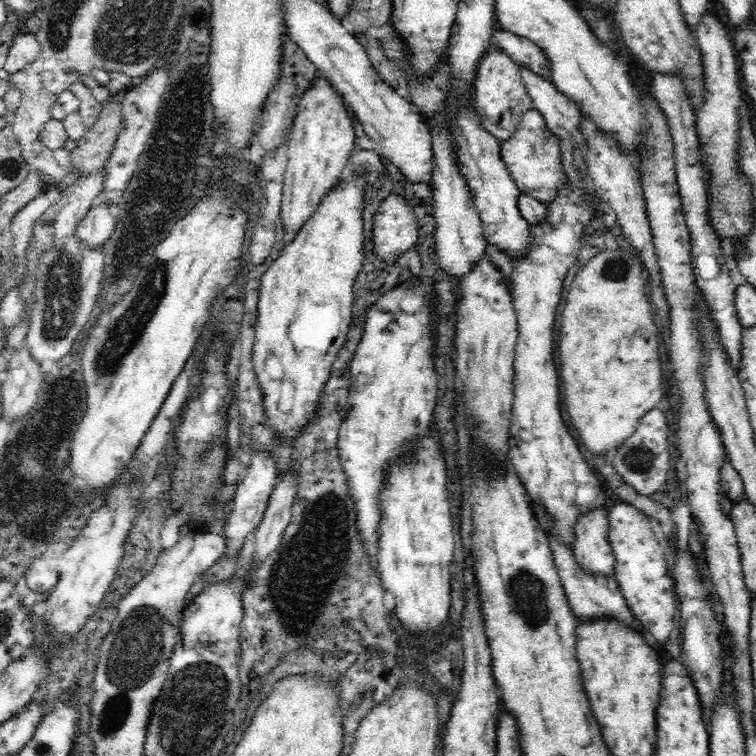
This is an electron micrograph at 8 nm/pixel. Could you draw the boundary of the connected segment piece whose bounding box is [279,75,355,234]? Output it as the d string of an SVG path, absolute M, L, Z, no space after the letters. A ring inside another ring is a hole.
M320 75L306 93L302 94L293 118L293 136L289 142L279 210L284 230L292 230L295 234L301 230L302 225L317 209L321 198L337 185L342 169L351 156L355 130L350 120L349 107L342 103L340 95L339 91Z

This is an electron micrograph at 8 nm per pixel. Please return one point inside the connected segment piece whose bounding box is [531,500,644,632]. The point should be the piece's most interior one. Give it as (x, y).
(589, 596)

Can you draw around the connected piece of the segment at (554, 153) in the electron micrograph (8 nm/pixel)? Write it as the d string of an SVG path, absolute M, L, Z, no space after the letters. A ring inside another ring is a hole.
M536 108L525 112L514 134L508 140L501 141L503 163L520 192L530 195L544 204L548 204L567 181L559 141L558 136L548 130L544 117Z

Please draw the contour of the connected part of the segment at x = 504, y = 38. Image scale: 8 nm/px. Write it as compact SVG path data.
M500 30L492 36L492 42L496 44L496 48L510 55L518 66L524 65L543 79L551 81L548 56L528 38L517 36L508 30Z

